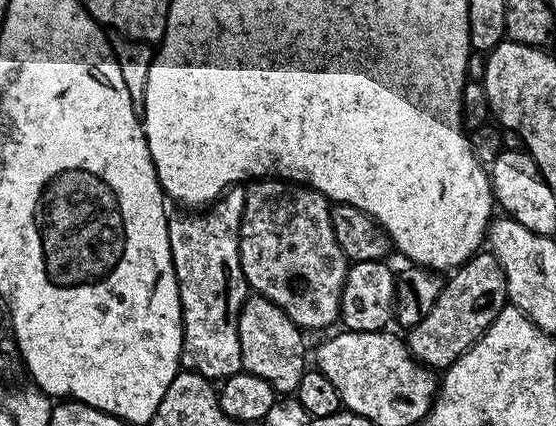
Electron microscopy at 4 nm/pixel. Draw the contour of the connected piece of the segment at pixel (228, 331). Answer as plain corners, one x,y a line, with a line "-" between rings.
231,186
205,210
190,210
187,216
169,221
168,242
172,250
174,273
182,307
182,359
183,369
198,372
205,380
221,382
242,371
238,315
248,295
244,270
240,266
238,227
244,218
245,187

